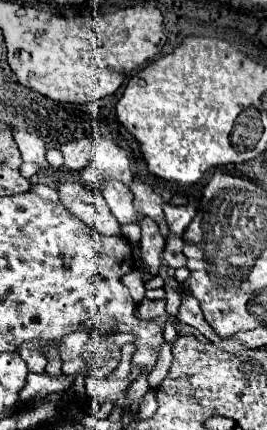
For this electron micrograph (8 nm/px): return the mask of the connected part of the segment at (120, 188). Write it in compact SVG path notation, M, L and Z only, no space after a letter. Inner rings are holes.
M103 181L101 193L111 209L111 213L117 217L119 223L133 223L137 221L137 213L133 207L133 197L127 185L119 181Z

